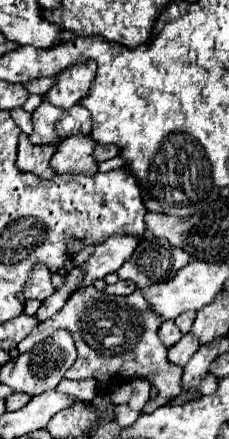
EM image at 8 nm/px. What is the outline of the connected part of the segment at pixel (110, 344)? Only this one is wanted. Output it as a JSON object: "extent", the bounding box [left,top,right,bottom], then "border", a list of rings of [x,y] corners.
{"extent":[18,287,182,413],"border":[[[88,287],[88,291],[76,291],[76,295],[72,295],[72,299],[68,299],[66,305],[56,315],[52,315],[52,319],[38,323],[32,333],[18,345],[18,351],[26,353],[36,343],[40,343],[40,339],[46,339],[58,329],[66,329],[68,333],[72,333],[78,349],[76,363],[66,371],[68,379],[96,379],[106,393],[130,379],[148,379],[152,385],[156,385],[158,396],[155,400],[149,400],[142,412],[152,413],[158,407],[166,405],[172,397],[182,393],[182,367],[174,367],[172,363],[168,363],[166,347],[158,339],[158,329],[162,323],[164,319],[154,313],[140,289],[136,289],[128,297],[112,297],[104,295],[104,291]]]}

